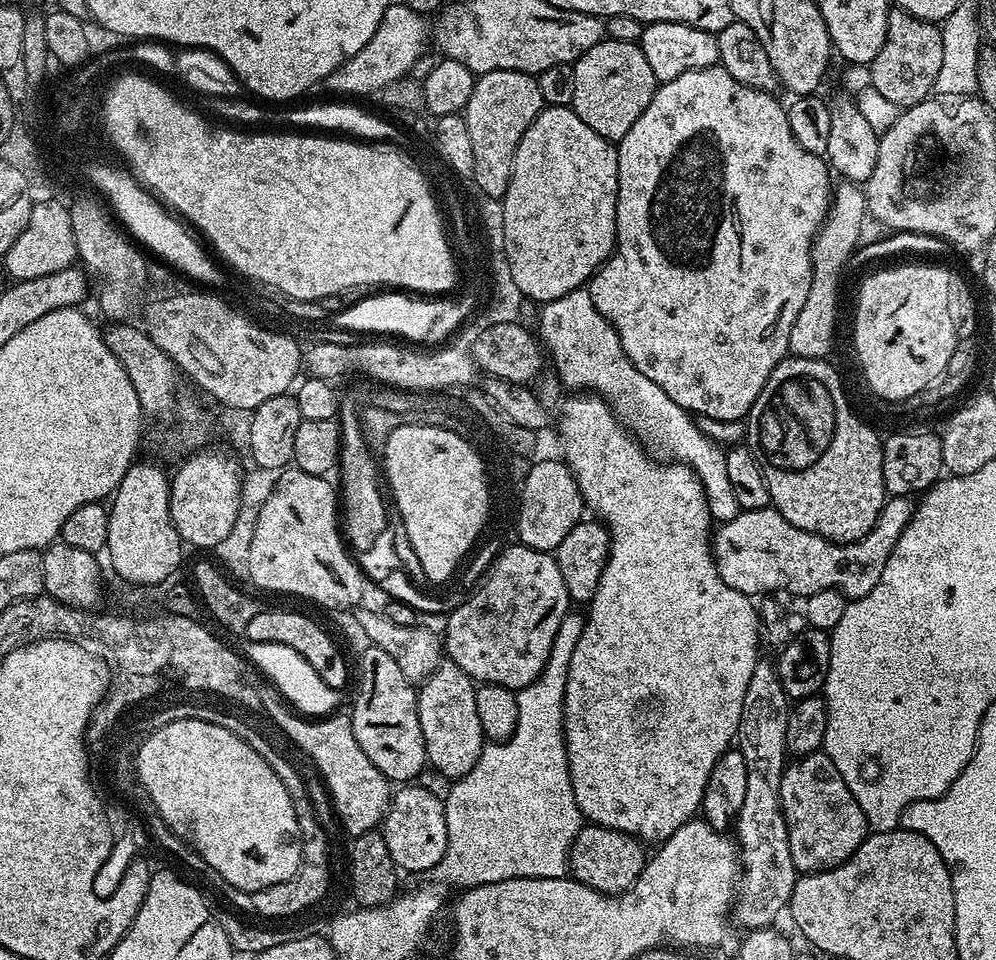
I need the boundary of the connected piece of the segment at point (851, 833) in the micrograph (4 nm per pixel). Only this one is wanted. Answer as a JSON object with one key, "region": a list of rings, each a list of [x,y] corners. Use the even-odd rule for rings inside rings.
{"region":[[[817,751],[791,761],[780,779],[780,806],[787,822],[790,854],[799,873],[836,868],[852,856],[870,829],[862,808],[852,796],[830,758]]]}

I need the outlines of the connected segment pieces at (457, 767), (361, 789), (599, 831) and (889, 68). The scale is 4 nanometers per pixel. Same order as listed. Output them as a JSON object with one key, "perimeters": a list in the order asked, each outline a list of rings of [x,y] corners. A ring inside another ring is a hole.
{"perimeters":[[[[447,658],[441,659],[440,665],[424,679],[418,688],[416,709],[428,755],[427,763],[452,782],[461,780],[463,776],[470,774],[470,770],[474,770],[486,743],[482,722],[478,722],[478,705],[474,703],[476,689],[477,685],[472,677],[466,675],[454,661]]],[[[264,684],[258,690],[262,693],[270,712],[276,716],[276,720],[318,758],[319,771],[326,773],[332,784],[329,799],[334,802],[345,830],[354,838],[373,831],[383,821],[384,813],[388,810],[392,786],[358,746],[351,717],[338,712],[323,718],[305,718],[291,710],[275,686]]],[[[585,823],[568,851],[571,879],[590,886],[604,896],[619,896],[640,879],[646,863],[645,841],[635,836],[607,828],[601,824]]],[[[889,7],[886,42],[882,42],[878,58],[874,58],[871,62],[870,87],[878,90],[878,94],[882,94],[886,102],[894,102],[897,109],[912,108],[933,95],[938,70],[942,70],[940,28],[933,21],[918,18],[902,8]]]]}

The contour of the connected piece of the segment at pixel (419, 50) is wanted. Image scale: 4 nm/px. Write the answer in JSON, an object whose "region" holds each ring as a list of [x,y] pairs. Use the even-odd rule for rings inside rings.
{"region":[[[394,2],[386,10],[386,14],[382,14],[382,22],[378,22],[378,30],[374,30],[374,38],[370,38],[370,42],[366,42],[366,46],[362,46],[362,50],[358,50],[358,54],[354,54],[346,62],[342,62],[339,66],[328,75],[326,87],[332,92],[341,92],[341,97],[352,98],[348,96],[372,96],[383,93],[386,86],[390,86],[390,82],[405,79],[409,75],[408,72],[420,60],[420,55],[424,52],[428,40],[430,44],[430,28],[428,32],[428,24],[421,13],[410,10],[403,2]]]}

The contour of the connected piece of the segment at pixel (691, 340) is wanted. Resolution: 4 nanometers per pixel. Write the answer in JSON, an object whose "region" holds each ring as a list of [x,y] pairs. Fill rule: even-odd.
{"region":[[[723,66],[690,70],[686,74],[678,74],[678,78],[663,81],[657,87],[656,92],[650,98],[650,106],[646,106],[646,110],[642,110],[642,114],[638,114],[638,122],[634,122],[634,126],[630,126],[630,130],[626,130],[626,134],[618,141],[616,148],[618,158],[616,246],[612,250],[612,255],[600,265],[596,275],[588,281],[586,287],[598,314],[602,314],[602,318],[606,318],[612,324],[612,329],[618,334],[618,338],[622,342],[622,350],[630,358],[632,365],[642,374],[646,374],[646,378],[650,378],[650,382],[654,382],[659,388],[666,390],[666,394],[675,404],[682,406],[687,412],[695,414],[697,417],[709,416],[712,420],[740,421],[747,417],[758,394],[762,394],[762,386],[766,386],[766,378],[770,378],[770,374],[777,368],[781,360],[789,355],[790,326],[794,326],[794,318],[798,318],[798,310],[802,310],[802,305],[806,302],[806,294],[810,294],[812,286],[812,241],[816,239],[820,225],[824,223],[824,217],[828,215],[830,201],[834,195],[834,180],[831,180],[833,177],[830,175],[830,168],[824,156],[815,156],[810,150],[802,150],[802,146],[798,146],[798,142],[790,130],[787,107],[783,103],[780,105],[775,98],[776,96],[771,92],[754,89],[736,81]]]}

